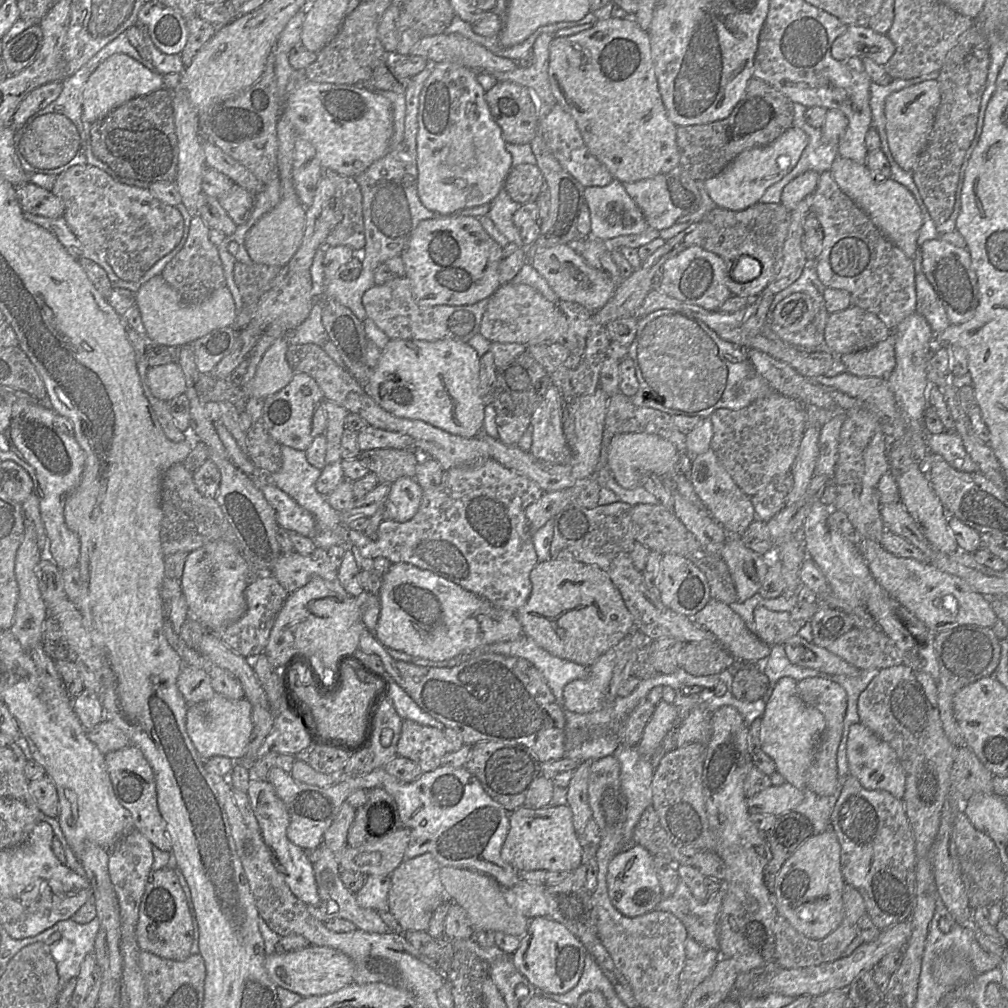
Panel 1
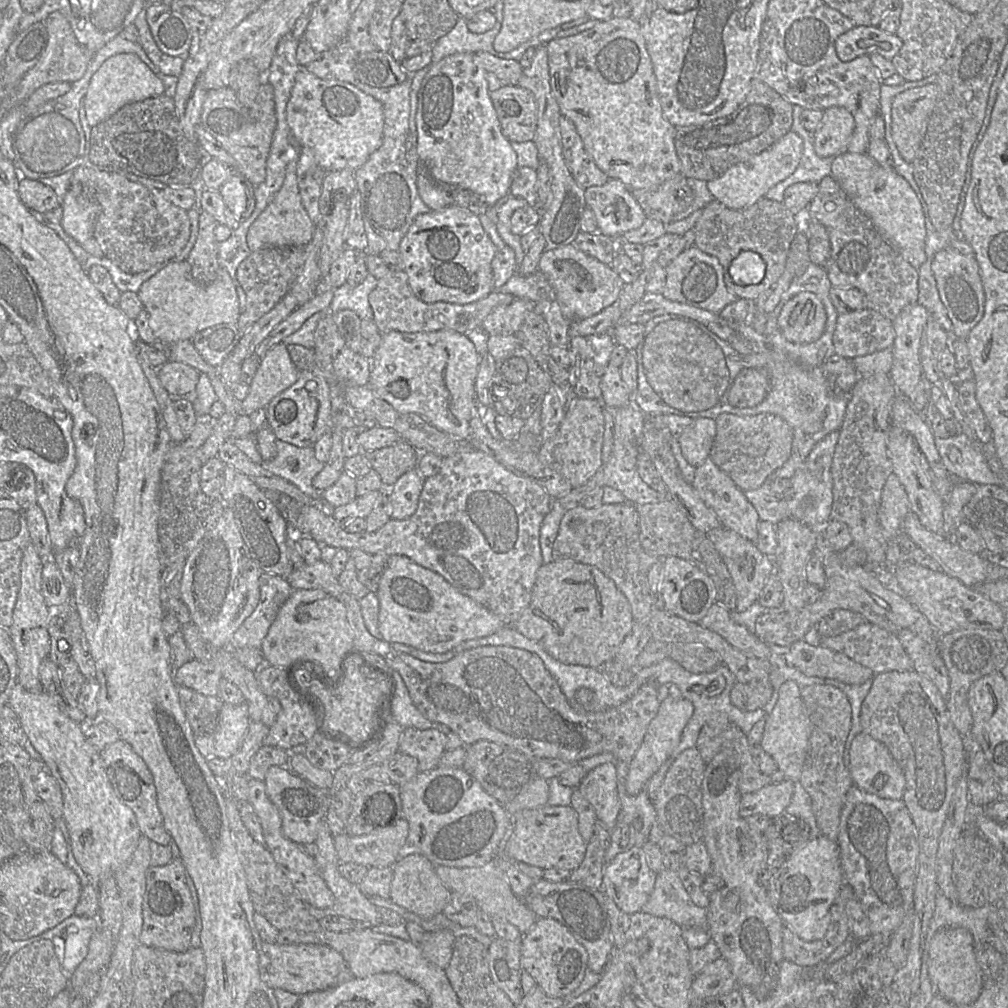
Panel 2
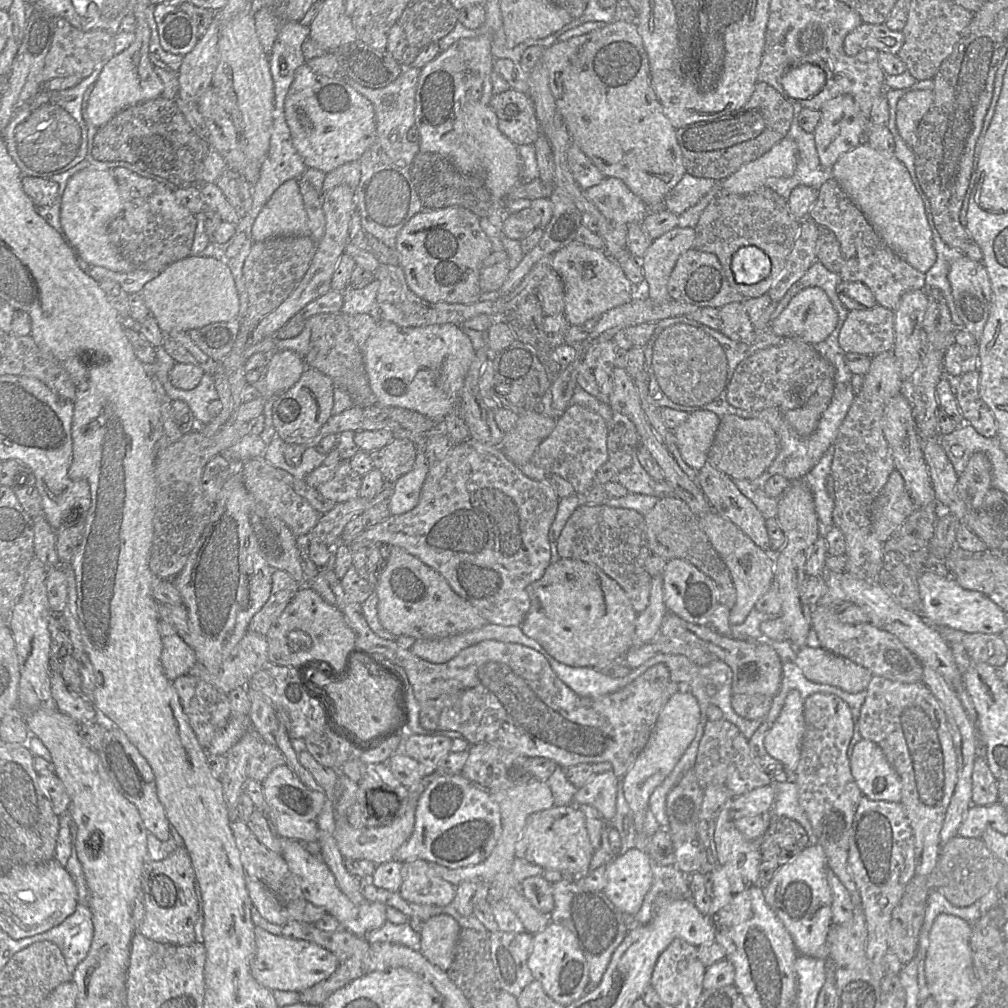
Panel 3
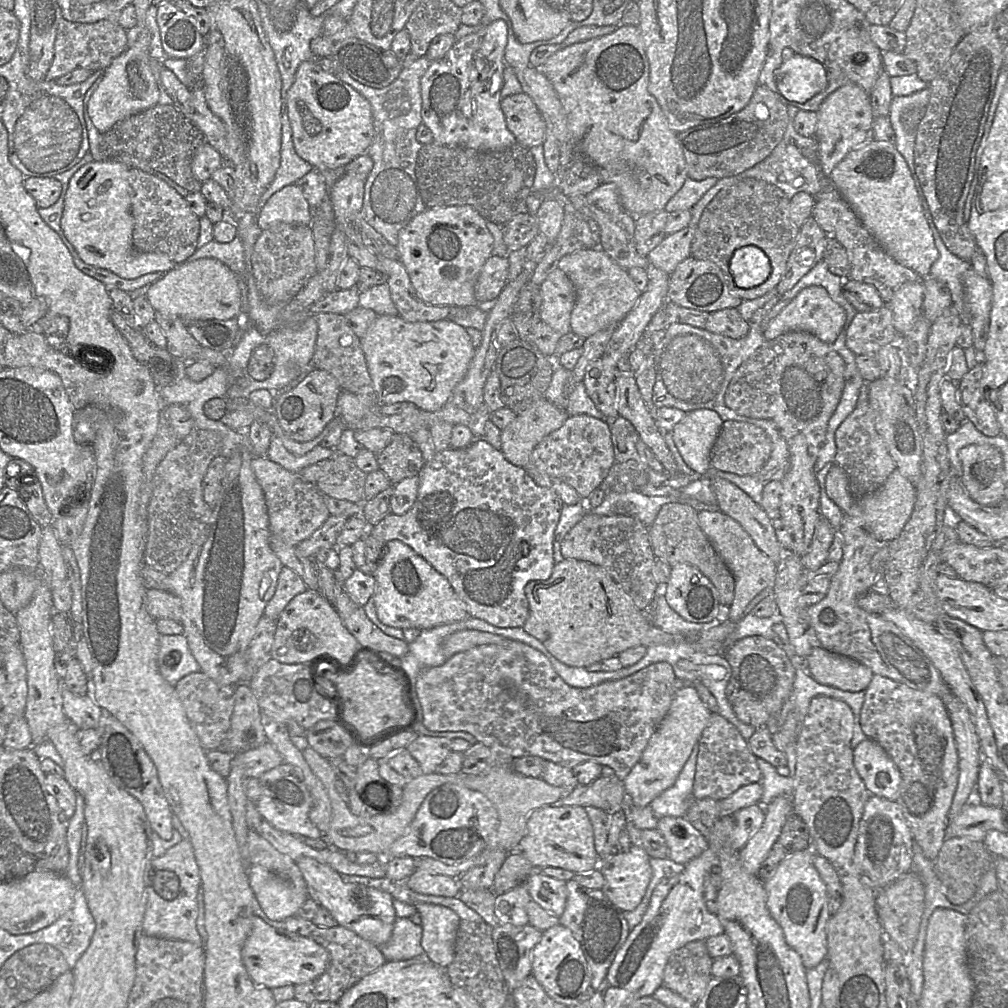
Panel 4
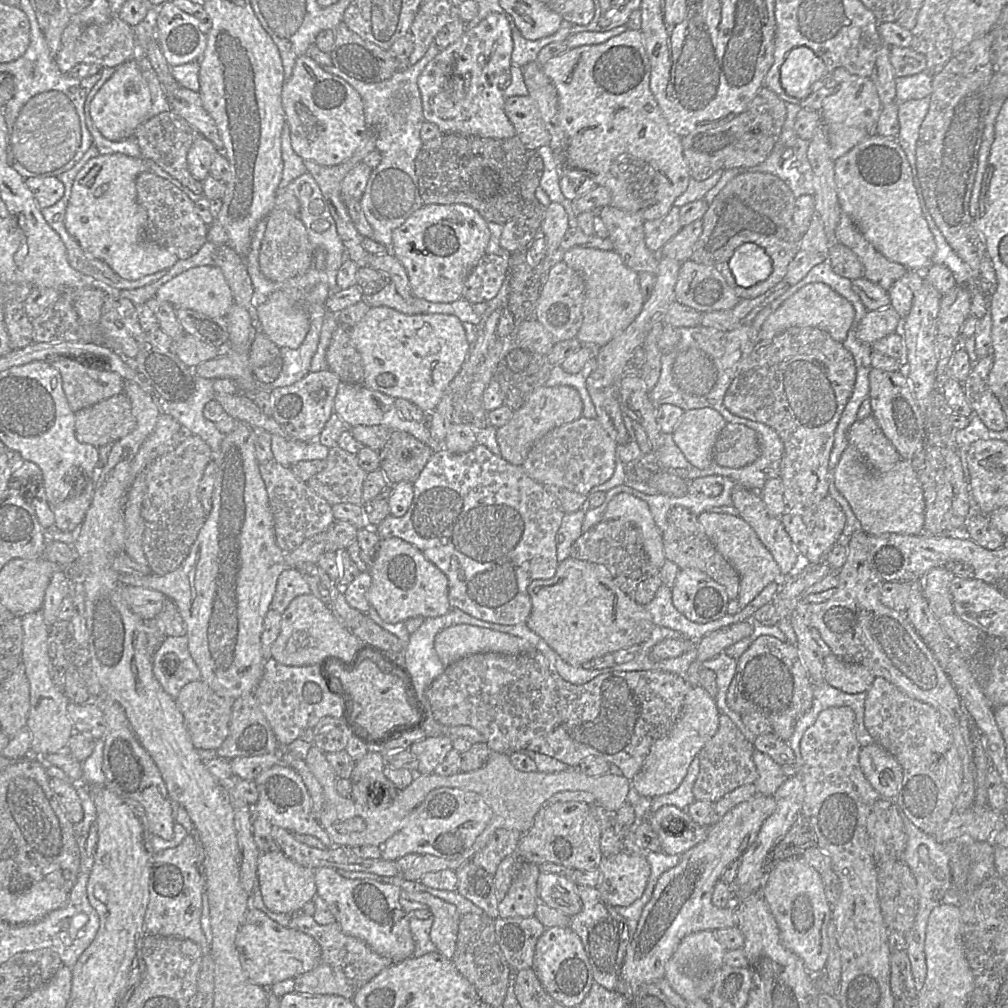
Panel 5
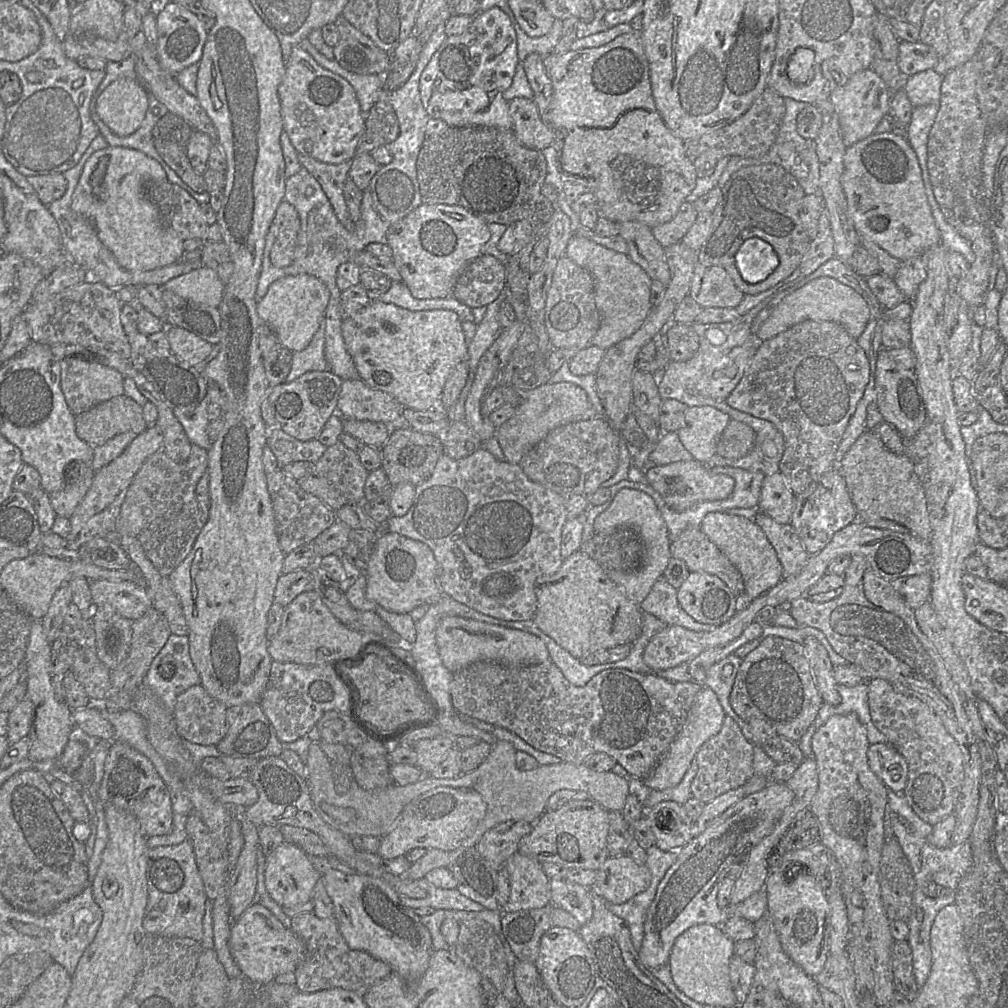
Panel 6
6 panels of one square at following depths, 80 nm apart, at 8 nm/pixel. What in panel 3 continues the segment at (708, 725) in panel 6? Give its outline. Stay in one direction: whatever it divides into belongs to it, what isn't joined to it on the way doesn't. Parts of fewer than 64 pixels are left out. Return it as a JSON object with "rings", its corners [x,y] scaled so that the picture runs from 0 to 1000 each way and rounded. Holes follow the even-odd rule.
{"rings":[[[671,687],[656,704],[644,734],[618,773],[618,787],[628,806],[632,827],[639,826],[639,813],[649,784],[668,765],[686,736],[695,714],[694,701],[686,687]]]}

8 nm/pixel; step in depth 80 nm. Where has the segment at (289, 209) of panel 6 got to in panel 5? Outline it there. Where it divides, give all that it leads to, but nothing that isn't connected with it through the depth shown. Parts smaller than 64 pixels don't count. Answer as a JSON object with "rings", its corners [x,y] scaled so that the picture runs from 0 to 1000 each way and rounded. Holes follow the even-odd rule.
{"rings":[[[271,207],[263,217],[264,226],[257,248],[257,265],[263,276],[279,280],[302,272],[311,263],[313,247],[297,214]]]}

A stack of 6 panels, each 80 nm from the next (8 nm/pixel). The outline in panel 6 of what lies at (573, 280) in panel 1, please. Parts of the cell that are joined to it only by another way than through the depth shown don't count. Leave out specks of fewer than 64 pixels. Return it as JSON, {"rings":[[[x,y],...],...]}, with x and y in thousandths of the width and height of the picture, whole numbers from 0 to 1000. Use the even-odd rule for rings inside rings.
{"rings":[[[568,232],[562,247],[561,254],[585,270],[589,279],[590,302],[596,319],[587,342],[598,347],[625,334],[642,314],[645,307],[645,284],[647,277],[621,252],[600,246],[586,238]]]}

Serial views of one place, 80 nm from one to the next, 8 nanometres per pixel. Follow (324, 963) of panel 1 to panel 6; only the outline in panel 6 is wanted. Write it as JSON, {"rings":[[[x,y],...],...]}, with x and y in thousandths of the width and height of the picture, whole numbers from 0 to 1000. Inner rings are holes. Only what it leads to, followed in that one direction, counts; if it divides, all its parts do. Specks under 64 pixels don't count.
{"rings":[[[250,896],[228,922],[227,941],[241,969],[250,977],[262,977],[284,964],[292,964],[304,944],[302,935],[265,901]]]}

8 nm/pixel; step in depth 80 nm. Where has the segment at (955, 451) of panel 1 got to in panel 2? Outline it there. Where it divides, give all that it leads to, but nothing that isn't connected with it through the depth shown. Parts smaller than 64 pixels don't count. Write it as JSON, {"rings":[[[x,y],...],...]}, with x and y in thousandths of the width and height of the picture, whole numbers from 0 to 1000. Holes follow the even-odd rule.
{"rings":[[[957,430],[944,431],[940,434],[928,434],[928,441],[934,455],[946,474],[971,480],[993,481],[992,474],[980,462],[974,448],[976,439],[964,438]],[[949,443],[953,454],[944,456],[941,452],[942,444]]]}

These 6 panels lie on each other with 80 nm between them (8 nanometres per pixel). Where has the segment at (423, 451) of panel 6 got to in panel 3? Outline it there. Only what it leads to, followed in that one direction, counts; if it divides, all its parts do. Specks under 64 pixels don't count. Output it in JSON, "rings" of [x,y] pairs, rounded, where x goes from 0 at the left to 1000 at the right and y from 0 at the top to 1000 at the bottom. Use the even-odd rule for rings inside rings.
{"rings":[[[392,434],[385,441],[366,450],[370,463],[378,468],[383,481],[390,481],[410,464],[415,443],[405,435]]]}

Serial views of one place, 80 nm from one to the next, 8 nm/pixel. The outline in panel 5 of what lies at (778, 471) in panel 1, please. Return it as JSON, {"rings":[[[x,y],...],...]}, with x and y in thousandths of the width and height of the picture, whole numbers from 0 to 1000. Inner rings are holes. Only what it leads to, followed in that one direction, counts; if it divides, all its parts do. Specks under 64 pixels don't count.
{"rings":[[[720,420],[707,444],[707,458],[716,463],[736,464],[754,451],[753,433],[734,420]]]}

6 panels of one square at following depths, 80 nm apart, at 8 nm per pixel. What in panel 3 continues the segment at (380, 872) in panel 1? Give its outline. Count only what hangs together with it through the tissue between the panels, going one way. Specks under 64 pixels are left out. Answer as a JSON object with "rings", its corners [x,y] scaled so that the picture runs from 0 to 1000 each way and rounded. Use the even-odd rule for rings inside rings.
{"rings":[[[420,771],[415,777],[405,782],[404,798],[398,811],[389,817],[381,820],[351,821],[343,811],[334,811],[332,808],[331,831],[338,848],[342,852],[363,852],[373,858],[383,856],[391,851],[394,842],[405,833],[410,825],[412,806],[415,793],[428,775],[427,771]]]}

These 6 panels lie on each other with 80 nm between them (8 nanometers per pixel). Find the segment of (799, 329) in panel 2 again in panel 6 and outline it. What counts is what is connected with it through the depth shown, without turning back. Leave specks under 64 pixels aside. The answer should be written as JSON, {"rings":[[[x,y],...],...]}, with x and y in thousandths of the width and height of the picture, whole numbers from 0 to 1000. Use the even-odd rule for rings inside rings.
{"rings":[[[810,276],[781,293],[764,311],[751,329],[751,334],[762,337],[789,321],[800,317],[826,318],[833,321],[848,337],[856,330],[863,315],[861,302],[847,287],[827,276]]]}

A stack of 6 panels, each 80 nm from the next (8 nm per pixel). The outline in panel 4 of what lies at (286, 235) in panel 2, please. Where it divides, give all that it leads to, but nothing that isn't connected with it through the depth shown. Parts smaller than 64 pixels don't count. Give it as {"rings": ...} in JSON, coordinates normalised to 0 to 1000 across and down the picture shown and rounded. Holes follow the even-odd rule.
{"rings":[[[293,182],[271,192],[255,213],[259,229],[274,221],[309,223],[309,209],[300,188]]]}

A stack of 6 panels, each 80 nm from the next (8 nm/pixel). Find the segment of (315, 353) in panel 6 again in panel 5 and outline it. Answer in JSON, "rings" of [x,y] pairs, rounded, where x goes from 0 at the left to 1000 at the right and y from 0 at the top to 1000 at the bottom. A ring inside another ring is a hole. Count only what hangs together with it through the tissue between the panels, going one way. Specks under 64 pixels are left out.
{"rings":[[[312,303],[308,311],[308,325],[297,345],[278,345],[281,363],[278,372],[269,380],[259,380],[254,376],[254,388],[265,388],[288,383],[308,369],[308,362],[314,348],[317,330],[322,315],[323,304]]]}

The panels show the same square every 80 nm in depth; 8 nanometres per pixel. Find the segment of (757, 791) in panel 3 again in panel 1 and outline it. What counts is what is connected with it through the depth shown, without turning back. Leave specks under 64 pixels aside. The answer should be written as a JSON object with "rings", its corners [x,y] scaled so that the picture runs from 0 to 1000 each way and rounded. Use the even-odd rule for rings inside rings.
{"rings":[[[779,776],[774,780],[765,779],[747,791],[741,792],[743,808],[767,808],[773,810],[788,805],[797,795],[797,784]]]}

